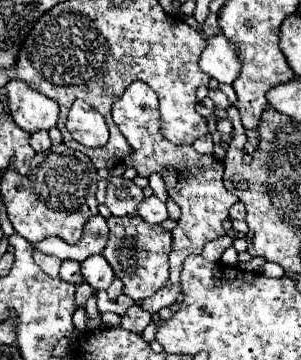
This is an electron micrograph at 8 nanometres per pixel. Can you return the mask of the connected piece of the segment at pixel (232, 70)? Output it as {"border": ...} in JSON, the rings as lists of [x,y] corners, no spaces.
{"border":[[[224,34],[208,38],[208,46],[200,56],[200,68],[218,82],[234,82],[240,72],[240,62],[236,58],[236,46],[226,40]]]}

